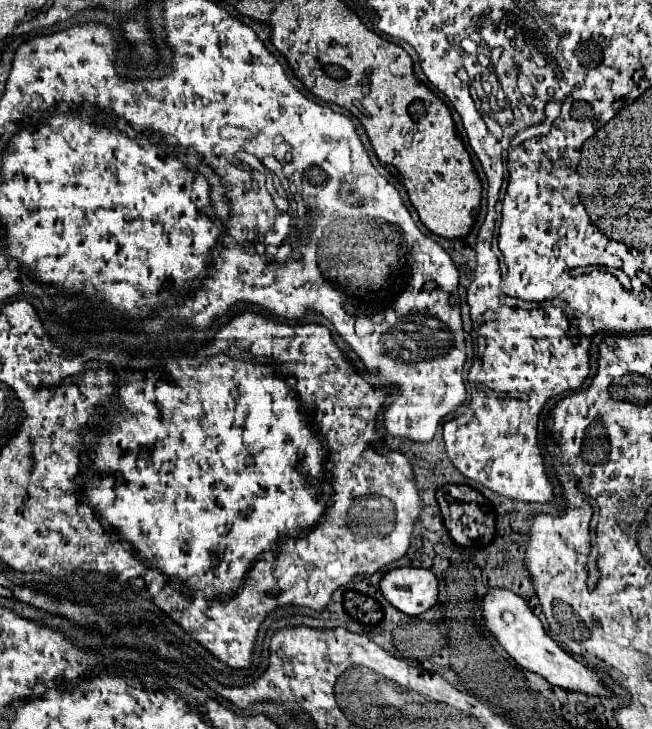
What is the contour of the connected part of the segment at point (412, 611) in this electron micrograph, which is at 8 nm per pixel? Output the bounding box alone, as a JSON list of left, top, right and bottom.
[380,569,438,617]

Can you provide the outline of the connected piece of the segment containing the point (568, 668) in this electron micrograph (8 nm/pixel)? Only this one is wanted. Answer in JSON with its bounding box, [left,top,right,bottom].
[482,587,608,697]

